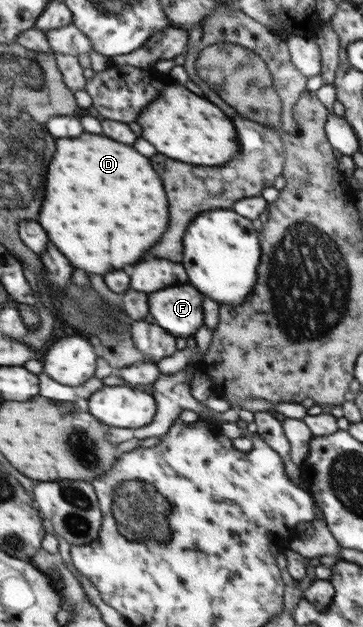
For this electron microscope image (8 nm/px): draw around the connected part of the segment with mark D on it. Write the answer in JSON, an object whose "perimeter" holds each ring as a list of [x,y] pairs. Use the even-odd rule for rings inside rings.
{"perimeter":[[[84,133],[80,139],[58,141],[54,165],[48,169],[48,199],[44,201],[40,223],[74,267],[100,275],[140,263],[144,255],[160,243],[170,223],[170,203],[164,181],[148,157],[110,137]]]}

